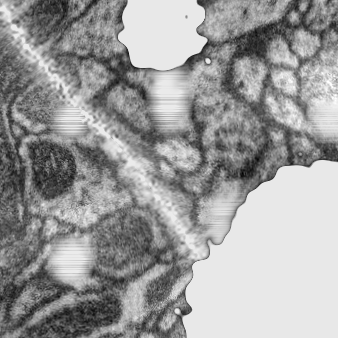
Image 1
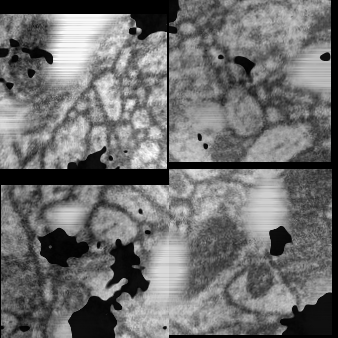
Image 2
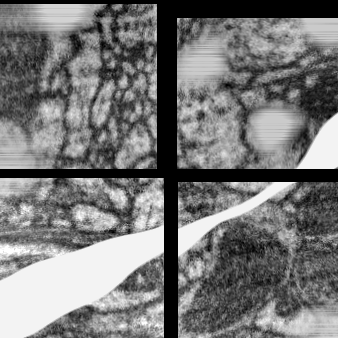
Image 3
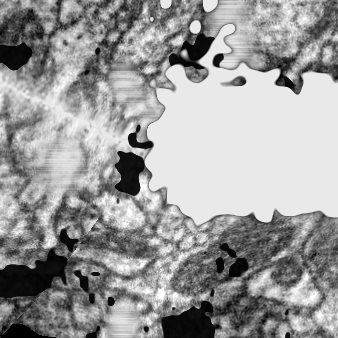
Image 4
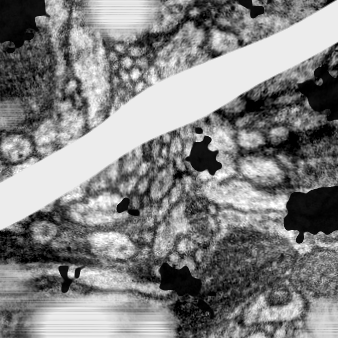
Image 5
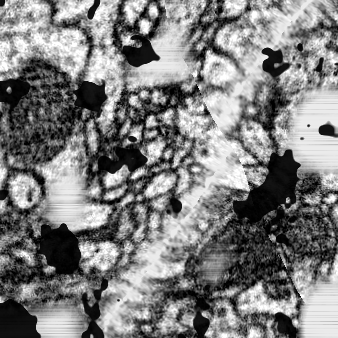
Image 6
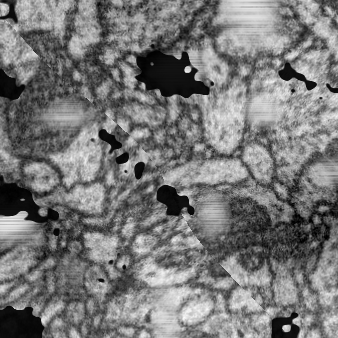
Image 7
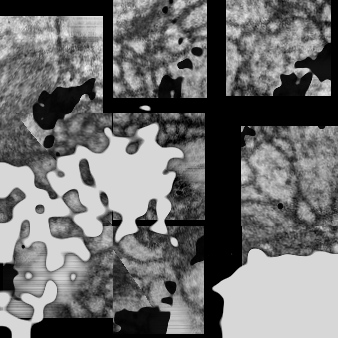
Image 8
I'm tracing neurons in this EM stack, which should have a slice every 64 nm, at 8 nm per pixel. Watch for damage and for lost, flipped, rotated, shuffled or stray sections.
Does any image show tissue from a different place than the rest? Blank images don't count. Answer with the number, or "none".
1

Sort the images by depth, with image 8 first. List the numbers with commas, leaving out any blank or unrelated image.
8, 7, 6, 5, 3, 4, 2

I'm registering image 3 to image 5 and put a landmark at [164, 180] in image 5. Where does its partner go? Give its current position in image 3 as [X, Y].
[134, 152]

